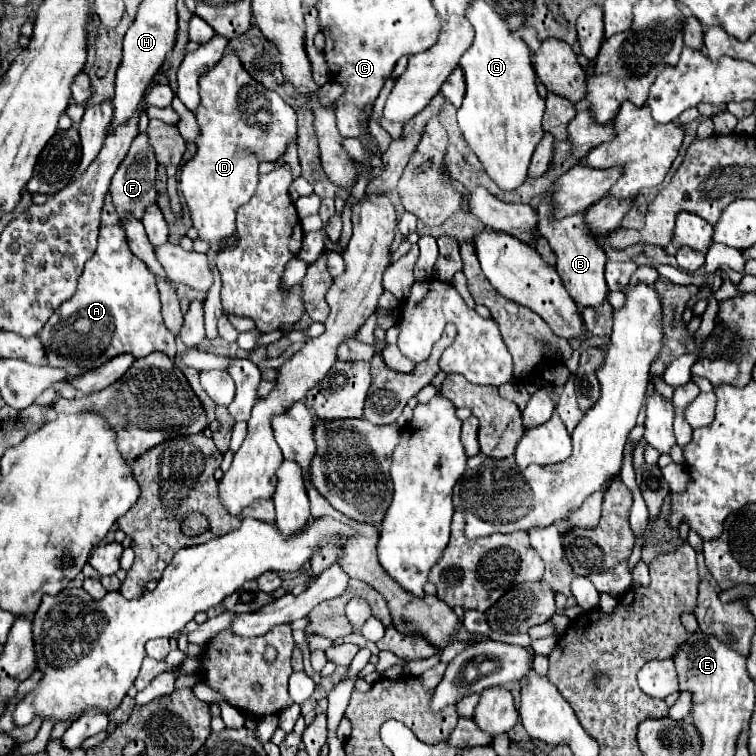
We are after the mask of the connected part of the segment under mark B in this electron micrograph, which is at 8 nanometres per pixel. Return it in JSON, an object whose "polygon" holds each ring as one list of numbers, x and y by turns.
{"polygon":[[540,205,538,213,538,231,542,237,548,239,554,255,556,255,556,271,562,277,564,287,568,289,570,297,576,301,578,307,598,307,606,301,608,287,604,281,604,265,606,253,598,247,596,239,584,229,584,217,572,215,564,219,554,219,548,205]]}

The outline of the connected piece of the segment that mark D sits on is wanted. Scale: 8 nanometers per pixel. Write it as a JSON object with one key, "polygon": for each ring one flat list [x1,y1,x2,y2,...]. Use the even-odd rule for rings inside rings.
{"polygon":[[236,51,224,53,224,57,222,57,210,71,206,71,206,73,200,77,200,97,202,97,202,101,200,101,200,105,198,105,198,109,196,109,196,119,198,119,198,125,200,125,200,131,202,131,202,133,200,133,200,139,196,141,196,147,198,147,196,155,194,155,194,157,182,167,182,171,180,171,180,191,182,191,184,199,186,199,186,205,188,205,188,211,190,211,190,217,192,217,192,227,198,231,198,237,210,245,210,251,206,251,206,257,208,257,208,261,210,261,210,269,212,269,212,265,214,265,214,271,216,271,218,247,220,247,220,243,222,243,226,237,230,237,230,235,236,231,236,209,238,209,240,205,248,203,250,197,254,195,254,189,256,189,256,183,258,183,258,163,260,163,260,161,276,161,280,155,284,155,288,141,290,141,290,139,296,139,296,111,294,111,288,103,284,103,282,97,280,97,276,91,270,91,270,89,266,89,264,85,260,85,258,81,254,81,254,77,242,67,242,61,240,61,240,57,238,57]]}

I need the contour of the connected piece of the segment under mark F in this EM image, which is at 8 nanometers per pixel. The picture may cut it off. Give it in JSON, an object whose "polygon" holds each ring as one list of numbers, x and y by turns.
{"polygon":[[142,133,132,141,132,147,130,147,126,159,122,161,122,165,118,167,118,171,112,177,110,195,112,195,112,203,116,207,116,215,120,217,120,221,124,221,126,217,136,217,138,221,142,221,146,207,156,203,154,173,156,173,156,159,154,159,154,153,148,145,146,133]]}

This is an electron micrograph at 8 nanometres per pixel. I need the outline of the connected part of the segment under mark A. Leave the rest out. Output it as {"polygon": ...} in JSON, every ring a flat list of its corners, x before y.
{"polygon":[[122,225,100,229,98,249,94,257,86,261,84,273,78,279,78,291,56,309,56,313,38,333,38,339,46,349,48,365,64,369,68,373,68,379,80,377,86,371,104,365,120,353,132,353,136,359,154,351,164,351,170,357,176,355,176,339,168,333,168,329,164,329,164,321,160,317,160,297,156,279,148,273,146,265,128,249]]}

